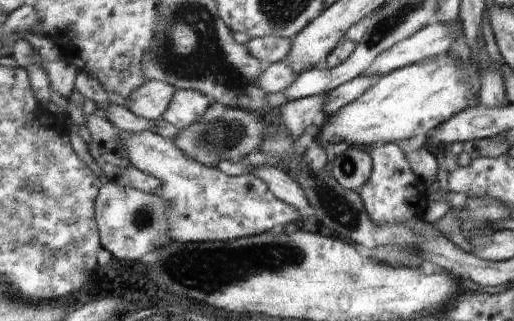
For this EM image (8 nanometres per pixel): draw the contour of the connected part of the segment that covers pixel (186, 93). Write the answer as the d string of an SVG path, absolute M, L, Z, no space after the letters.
M177 89L163 120L177 130L188 128L202 120L209 109L211 99L194 89Z

